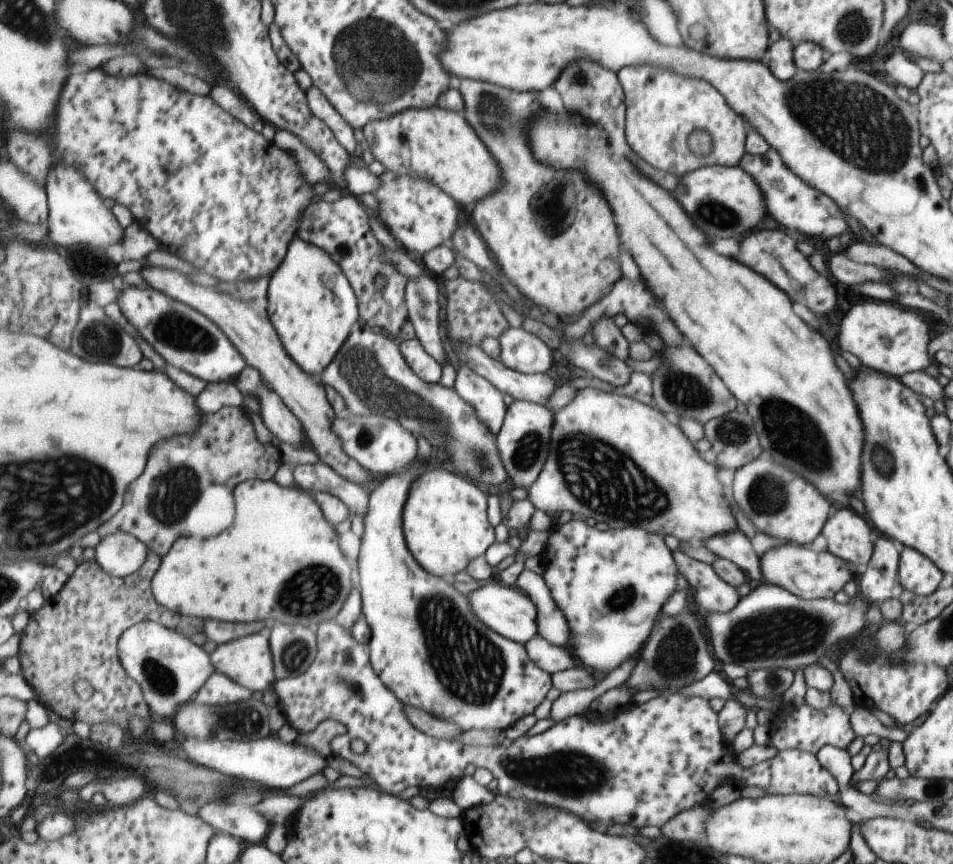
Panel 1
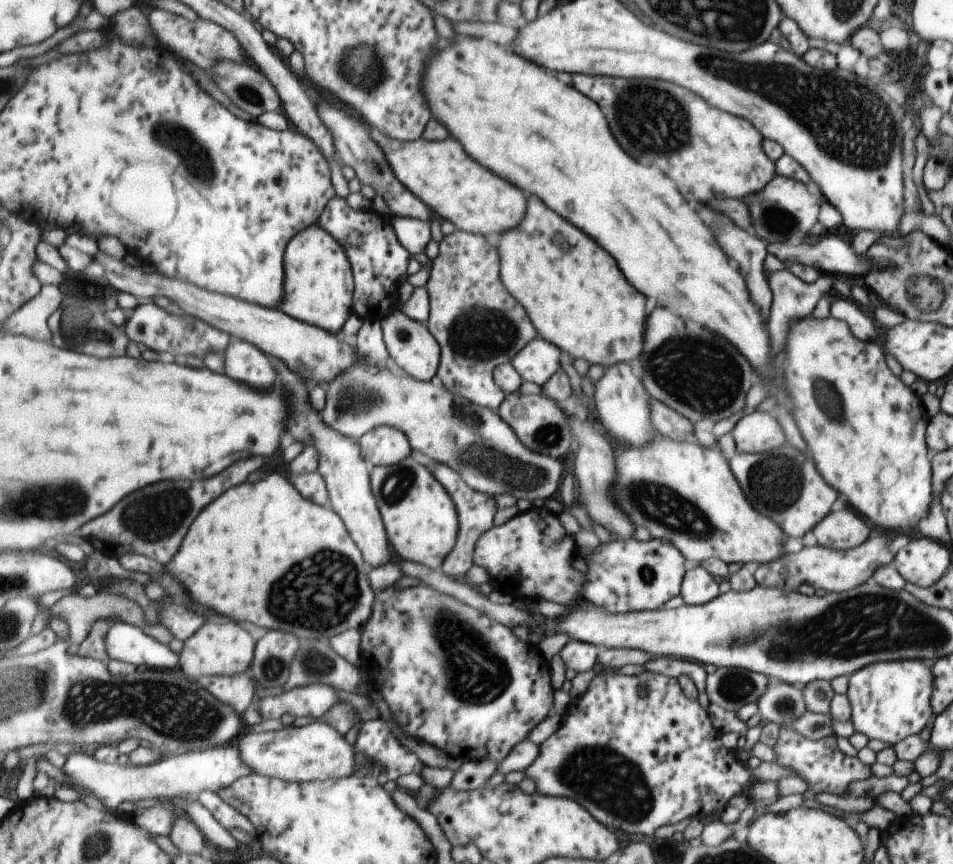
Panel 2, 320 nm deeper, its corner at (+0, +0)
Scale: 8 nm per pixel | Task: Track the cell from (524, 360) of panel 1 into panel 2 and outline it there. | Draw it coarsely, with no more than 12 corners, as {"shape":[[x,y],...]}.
{"shape":[[538,336],[511,363],[543,386],[561,370],[562,350]]}

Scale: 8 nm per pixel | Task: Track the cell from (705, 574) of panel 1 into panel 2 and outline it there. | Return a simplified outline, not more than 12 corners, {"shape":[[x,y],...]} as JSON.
{"shape":[[703,567],[689,569],[680,590],[684,605],[705,604],[719,595]]}

